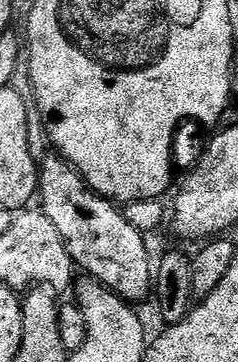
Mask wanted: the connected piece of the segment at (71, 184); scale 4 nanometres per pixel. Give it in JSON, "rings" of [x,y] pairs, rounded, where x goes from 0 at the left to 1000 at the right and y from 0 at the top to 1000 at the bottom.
{"rings":[[[214,425],[160,453],[168,514],[160,564],[227,613],[307,732],[374,751],[399,782],[542,834],[605,829],[647,796],[647,707],[622,699],[609,644],[534,610],[517,583],[475,555],[420,541],[336,478],[248,425]]]}

